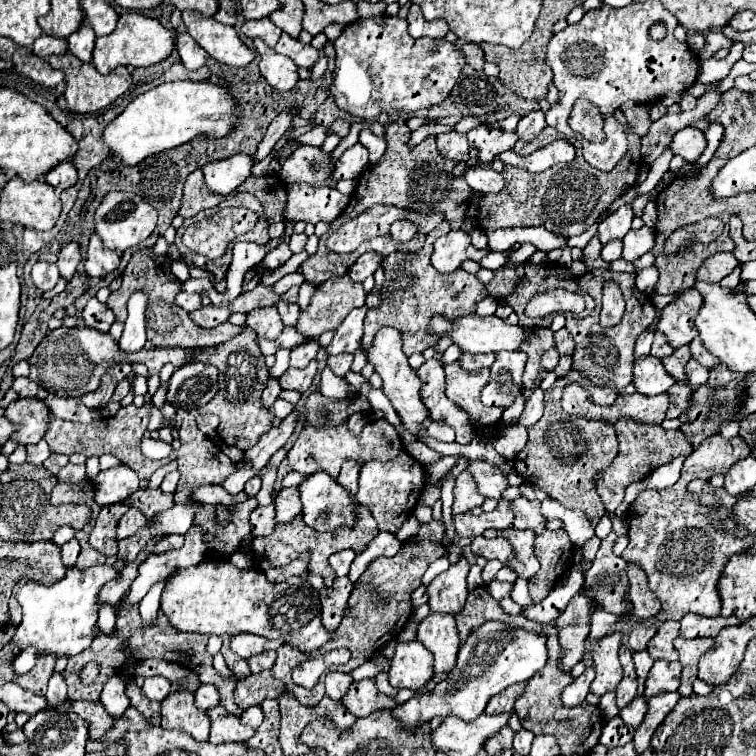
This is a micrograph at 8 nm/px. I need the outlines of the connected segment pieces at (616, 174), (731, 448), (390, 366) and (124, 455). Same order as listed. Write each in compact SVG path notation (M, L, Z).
M630 132L626 156L608 174L596 168L590 168L582 152L576 154L572 164L558 164L556 168L550 168L542 174L532 174L522 168L506 166L502 172L506 180L504 192L484 196L476 224L480 230L514 228L514 226L544 226L546 230L552 230L554 234L564 238L582 234L594 224L594 220L598 218L602 210L606 210L618 196L622 196L630 186L636 184L636 174L640 170L640 164L642 164L640 138Z
M720 434L708 436L698 448L694 448L688 460L684 460L682 476L676 486L660 490L660 496L666 502L676 502L680 500L680 490L684 490L690 480L710 480L716 474L726 474L734 462L746 456L750 456L750 448L740 436L730 440L722 438Z
M382 328L378 332L378 336L374 338L372 348L366 352L368 362L374 364L376 372L382 376L384 380L384 394L390 398L394 410L398 412L402 424L416 436L416 440L420 440L420 428L426 424L428 420L428 410L426 406L422 406L422 398L420 398L420 378L416 376L416 370L410 368L408 358L402 352L402 334L394 328Z
M134 404L130 406L124 406L120 408L120 412L112 418L106 418L106 420L96 420L92 424L80 424L80 422L66 422L66 420L58 420L58 418L50 418L50 430L46 432L44 440L50 444L50 450L52 452L58 452L58 454L74 454L74 452L80 452L84 456L102 456L102 452L108 452L108 454L114 454L118 460L122 460L122 464L130 466L138 478L144 478L148 480L156 468L160 468L162 464L166 464L170 458L164 458L164 460L148 460L146 456L142 456L140 452L140 442L144 438L144 432L146 432L146 424L150 420L150 406L142 406L142 408L136 408Z

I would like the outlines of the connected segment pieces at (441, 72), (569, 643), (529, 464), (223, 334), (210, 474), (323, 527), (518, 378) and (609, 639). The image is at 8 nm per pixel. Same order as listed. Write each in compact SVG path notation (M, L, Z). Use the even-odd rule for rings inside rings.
M388 14L358 18L344 26L334 48L336 70L330 92L338 108L358 118L432 108L446 100L466 64L458 44L434 38L416 40L408 34L404 18Z
M580 590L568 604L568 608L558 616L556 628L558 638L562 646L562 656L558 668L564 672L570 672L574 664L578 664L584 656L584 642L590 634L590 608L592 600L584 596L584 590Z
M571 370L565 377L559 378L555 384L544 392L544 416L528 428L528 442L524 450L520 450L514 458L514 470L524 476L530 484L542 488L550 498L558 500L566 508L578 508L586 512L594 526L604 516L606 510L598 492L596 482L598 474L604 472L618 454L616 432L612 424L606 420L584 420L578 416L570 416L562 410L560 402L554 402L554 395L561 393L570 381L584 382L589 388L596 403L602 406L610 404L618 392L607 387L598 387L577 371ZM555 389L555 390L554 390ZM562 424L562 426L556 426Z
M142 248L138 250L132 260L128 262L124 274L122 274L122 286L118 292L110 294L108 300L108 308L116 314L117 322L125 322L126 320L126 300L130 298L130 294L134 294L136 290L142 290L150 296L150 306L148 306L148 340L154 346L182 346L182 348L210 348L222 342L232 340L234 336L238 336L242 332L242 326L234 326L230 322L220 324L218 328L206 330L206 328L198 328L190 316L176 306L176 294L180 292L180 282L178 278L170 272L172 266L172 258L170 256L156 256L152 252L152 248Z
M188 412L182 420L180 438L182 438L182 446L180 446L180 450L176 450L176 460L178 460L178 470L180 470L180 482L176 488L176 504L184 504L186 500L190 500L190 492L194 488L220 485L224 478L228 478L232 472L236 472L236 464L226 454L222 454L222 450L208 436L204 436L198 430L192 412Z
M316 472L300 484L304 522L318 530L330 532L334 528L352 528L356 522L358 502L326 472Z
M498 352L488 386L482 390L484 406L508 408L522 392L522 374L528 356L524 352Z
M614 632L610 636L604 636L602 640L596 640L592 650L596 678L590 684L590 692L602 696L618 686L622 680L622 666L618 662L618 650L622 646L622 632Z

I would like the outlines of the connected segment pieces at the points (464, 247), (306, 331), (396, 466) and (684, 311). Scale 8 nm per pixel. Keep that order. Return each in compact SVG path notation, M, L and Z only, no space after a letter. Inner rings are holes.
M464 230L458 232L448 232L446 236L440 236L434 244L434 254L432 254L432 266L442 272L454 272L464 260L476 260L480 262L488 250L476 250L470 244L470 234Z
M336 276L316 286L310 304L300 312L296 330L306 340L318 338L326 330L336 330L350 310L360 308L366 300L366 292L360 282L352 282L348 276Z
M400 452L394 460L388 462L366 462L360 470L360 488L356 500L366 506L378 522L378 528L384 532L396 532L402 522L414 510L420 492L424 490L424 472L420 462L416 462L408 452Z
M690 288L684 290L672 304L662 310L662 316L656 326L660 332L666 334L674 350L690 344L698 336L698 330L694 328L694 316L698 314L700 306L702 294L696 288Z

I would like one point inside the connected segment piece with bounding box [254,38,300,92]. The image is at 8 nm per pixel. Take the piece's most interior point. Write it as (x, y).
(280, 72)

